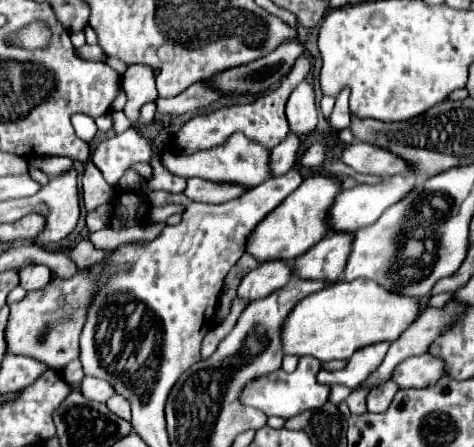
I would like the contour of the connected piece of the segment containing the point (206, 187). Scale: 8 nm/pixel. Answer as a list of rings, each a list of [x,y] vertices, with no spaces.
[[[192,177],[188,179],[188,187],[184,191],[184,195],[190,201],[202,201],[202,203],[226,203],[234,197],[240,197],[246,189],[242,189],[242,185],[234,185],[234,183],[212,183],[212,181],[204,181],[200,177]]]

